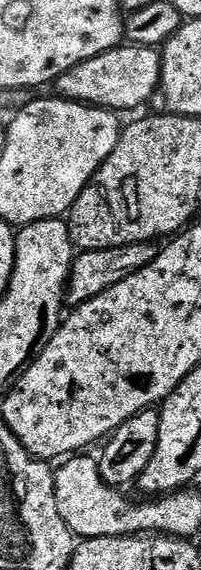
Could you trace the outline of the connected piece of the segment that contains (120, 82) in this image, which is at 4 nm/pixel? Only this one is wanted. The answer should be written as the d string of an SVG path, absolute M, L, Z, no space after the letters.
M120 44L93 60L85 60L53 83L56 95L70 102L84 102L87 106L100 106L102 110L135 110L150 100L161 86L163 59L158 49L149 46Z

